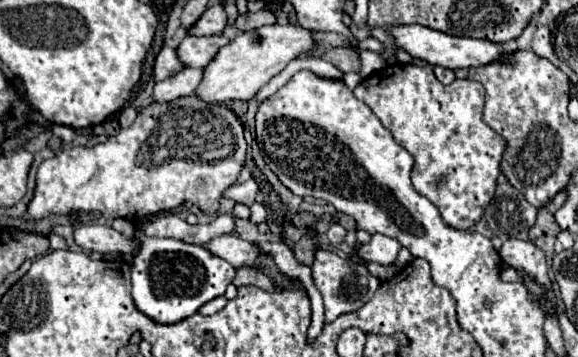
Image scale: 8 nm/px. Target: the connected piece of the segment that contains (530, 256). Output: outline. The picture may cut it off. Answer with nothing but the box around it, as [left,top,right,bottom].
[500,238,554,300]

